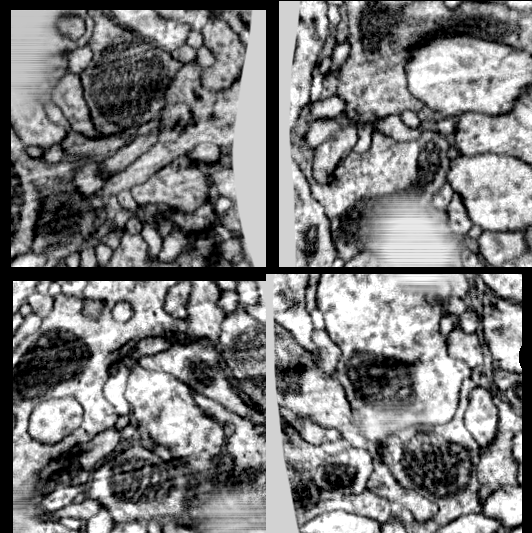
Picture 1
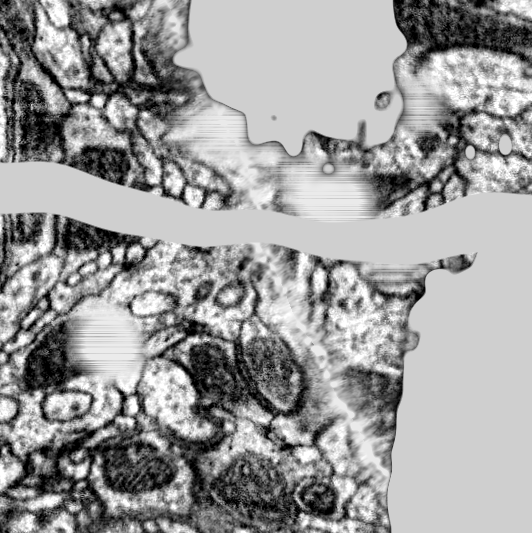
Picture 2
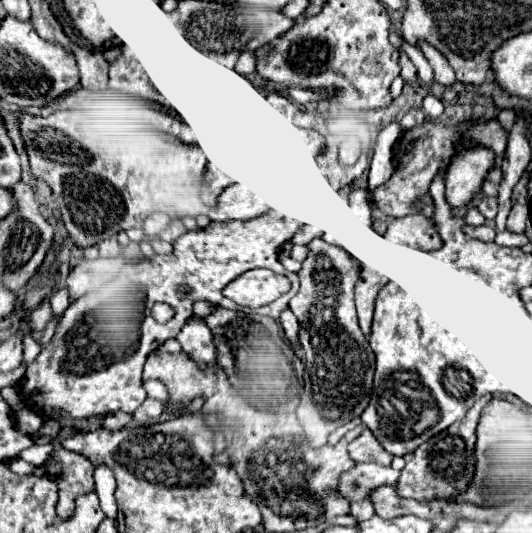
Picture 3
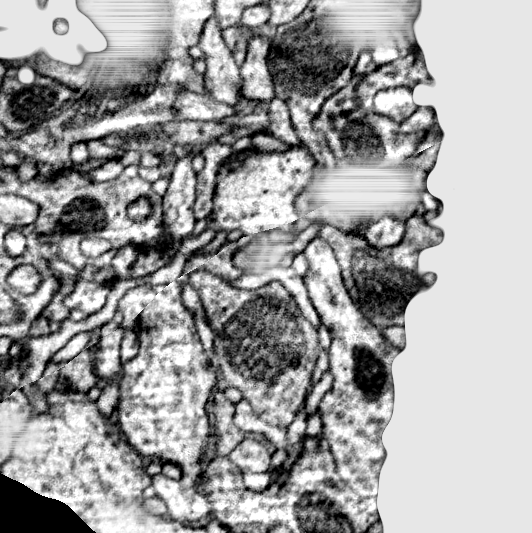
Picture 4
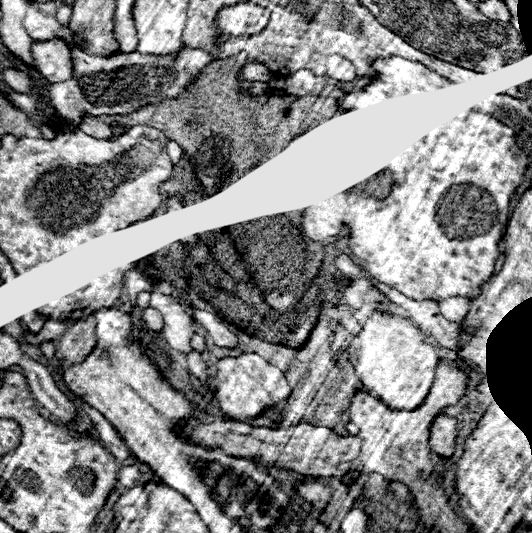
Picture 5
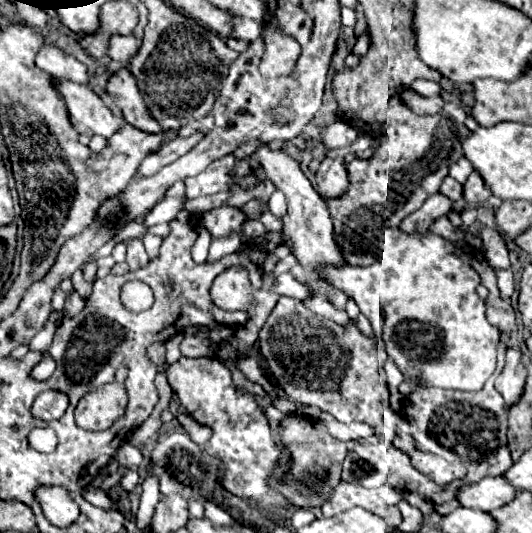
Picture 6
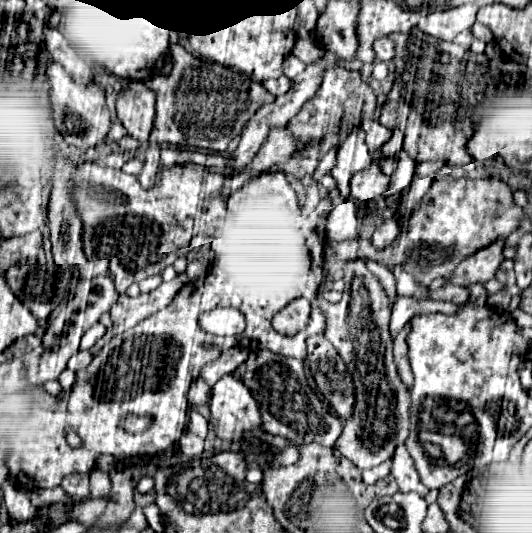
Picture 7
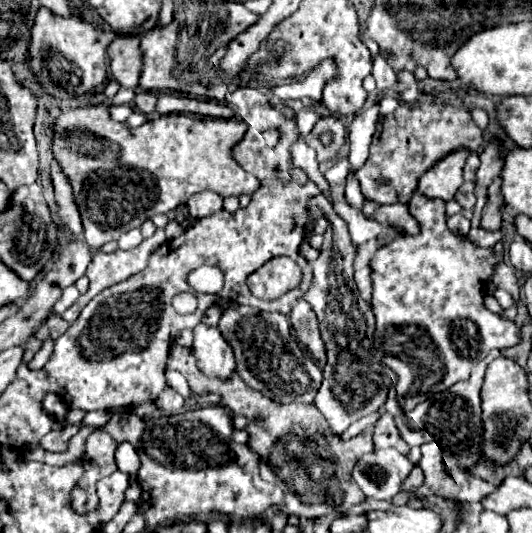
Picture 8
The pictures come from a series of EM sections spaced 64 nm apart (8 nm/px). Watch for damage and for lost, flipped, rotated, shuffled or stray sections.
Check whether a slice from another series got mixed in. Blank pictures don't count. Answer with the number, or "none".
5

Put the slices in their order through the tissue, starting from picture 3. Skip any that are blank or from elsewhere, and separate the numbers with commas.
3, 8, 7, 2, 1, 6, 4

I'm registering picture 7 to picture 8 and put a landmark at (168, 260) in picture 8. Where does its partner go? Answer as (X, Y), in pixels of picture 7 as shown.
(192, 301)

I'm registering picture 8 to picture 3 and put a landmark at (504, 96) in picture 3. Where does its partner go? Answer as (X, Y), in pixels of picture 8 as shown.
(480, 90)

